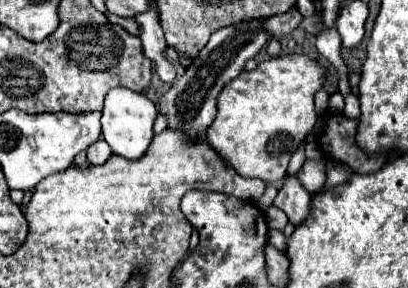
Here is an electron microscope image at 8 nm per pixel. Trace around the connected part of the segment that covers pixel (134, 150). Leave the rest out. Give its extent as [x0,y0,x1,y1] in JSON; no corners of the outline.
[102,88,156,160]

